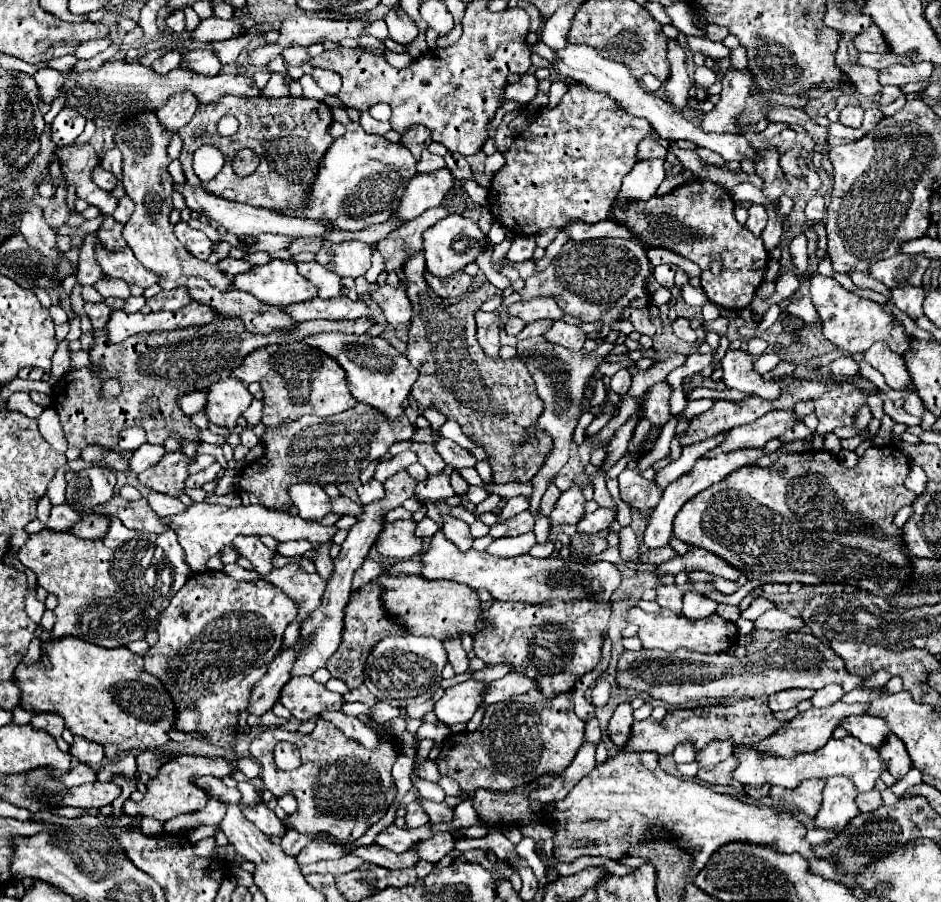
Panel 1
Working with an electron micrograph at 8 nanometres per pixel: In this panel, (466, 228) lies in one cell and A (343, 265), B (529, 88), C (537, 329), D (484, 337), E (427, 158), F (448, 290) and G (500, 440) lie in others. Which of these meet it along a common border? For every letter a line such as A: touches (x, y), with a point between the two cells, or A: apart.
A: apart
B: apart
C: apart
D: apart
E: apart
F: touches (443, 277)
G: touches (424, 260)

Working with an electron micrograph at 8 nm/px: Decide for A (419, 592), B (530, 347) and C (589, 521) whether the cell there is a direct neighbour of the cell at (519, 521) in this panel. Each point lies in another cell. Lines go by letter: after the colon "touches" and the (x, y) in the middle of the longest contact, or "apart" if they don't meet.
A: apart
B: touches (533, 519)
C: apart

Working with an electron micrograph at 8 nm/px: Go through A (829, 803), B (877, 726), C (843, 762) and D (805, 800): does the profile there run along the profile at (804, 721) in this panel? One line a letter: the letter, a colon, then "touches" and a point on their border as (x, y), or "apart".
A: apart
B: touches (852, 715)
C: touches (793, 755)
D: apart

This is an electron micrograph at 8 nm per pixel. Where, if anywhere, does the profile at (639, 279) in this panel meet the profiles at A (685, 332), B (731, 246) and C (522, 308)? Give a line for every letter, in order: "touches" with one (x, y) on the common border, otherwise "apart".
A: apart
B: touches (640, 242)
C: touches (546, 297)

